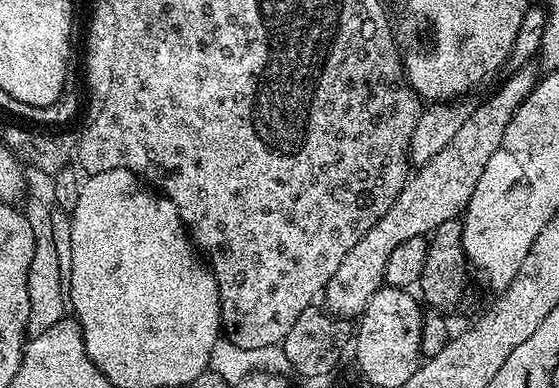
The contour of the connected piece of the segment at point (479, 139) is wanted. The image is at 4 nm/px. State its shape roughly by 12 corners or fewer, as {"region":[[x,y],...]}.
{"region":[[530,62],[449,146],[410,173],[345,254],[325,297],[362,316],[409,238],[462,217],[489,154],[533,90]]}

